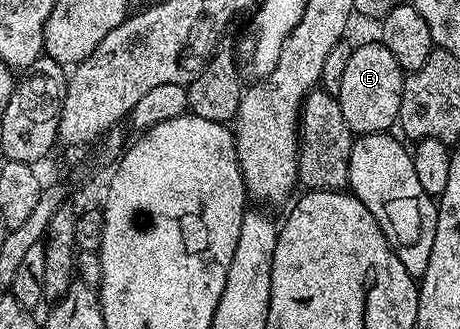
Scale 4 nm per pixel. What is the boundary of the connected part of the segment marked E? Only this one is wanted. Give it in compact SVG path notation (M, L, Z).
M378 40L367 41L364 45L356 44L349 55L349 64L345 76L341 79L341 91L338 93L341 115L345 115L345 123L349 123L352 134L386 133L399 120L401 111L401 91L405 70L399 66L397 59Z

